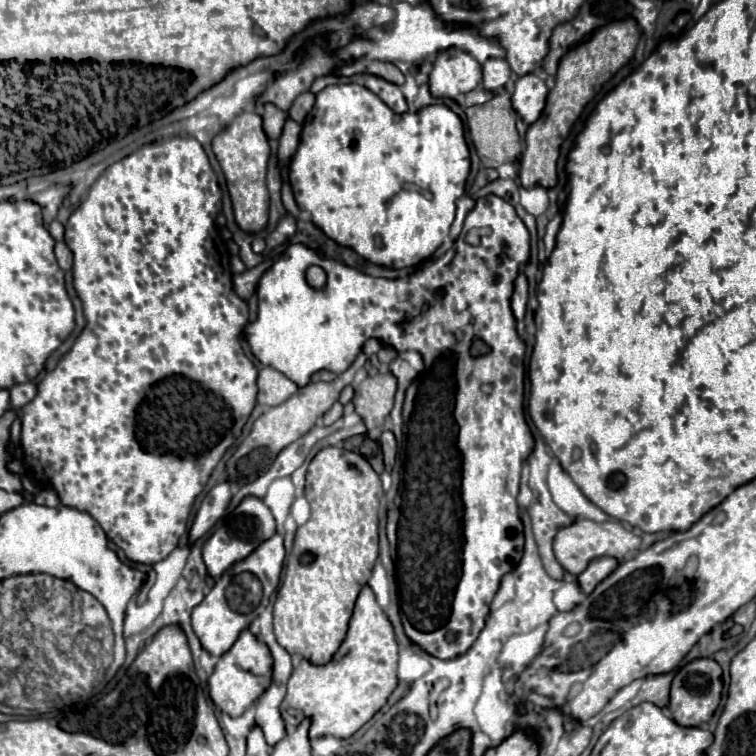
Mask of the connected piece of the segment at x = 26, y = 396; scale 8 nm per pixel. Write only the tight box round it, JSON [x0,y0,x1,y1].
[10,382,36,408]

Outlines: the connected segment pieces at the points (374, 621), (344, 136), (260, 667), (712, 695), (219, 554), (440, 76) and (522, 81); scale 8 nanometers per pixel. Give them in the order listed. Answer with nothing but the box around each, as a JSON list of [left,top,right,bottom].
[[280,584,398,738],[288,84,470,268],[208,628,272,716],[668,658,722,726],[202,498,276,578],[430,48,482,98],[512,72,548,124]]

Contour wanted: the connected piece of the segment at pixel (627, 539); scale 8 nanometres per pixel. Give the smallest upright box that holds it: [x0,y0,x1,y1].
[552,520,640,574]

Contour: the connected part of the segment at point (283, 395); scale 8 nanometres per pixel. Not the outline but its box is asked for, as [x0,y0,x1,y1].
[258,366,298,406]

